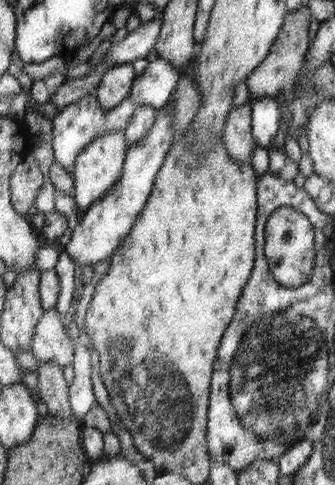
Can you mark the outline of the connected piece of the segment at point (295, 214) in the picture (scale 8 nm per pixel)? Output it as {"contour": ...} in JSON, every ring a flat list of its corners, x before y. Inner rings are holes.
{"contour":[[280,207,270,215,265,229,265,253,278,282,288,288,296,289,310,280,315,267,317,240,318,232,314,231,314,224,299,210]]}

